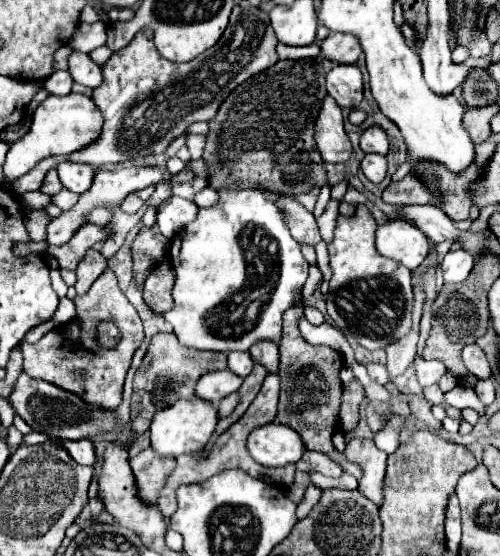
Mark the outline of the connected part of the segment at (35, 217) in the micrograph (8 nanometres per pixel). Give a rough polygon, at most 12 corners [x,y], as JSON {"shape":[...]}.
{"shape":[[44,209],[26,215],[32,241],[46,239],[44,229],[50,217]]}

